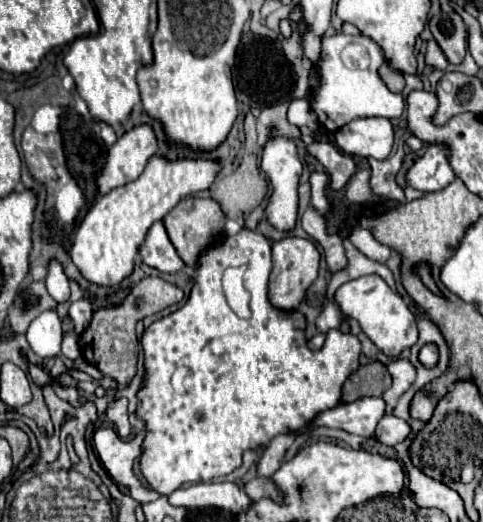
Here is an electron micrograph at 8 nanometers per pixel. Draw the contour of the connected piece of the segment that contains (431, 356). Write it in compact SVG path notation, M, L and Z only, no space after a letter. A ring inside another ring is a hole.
M430 344L430 346L424 346L424 348L420 350L420 362L422 362L422 364L434 366L436 360L438 360L438 350L436 350L436 346Z

